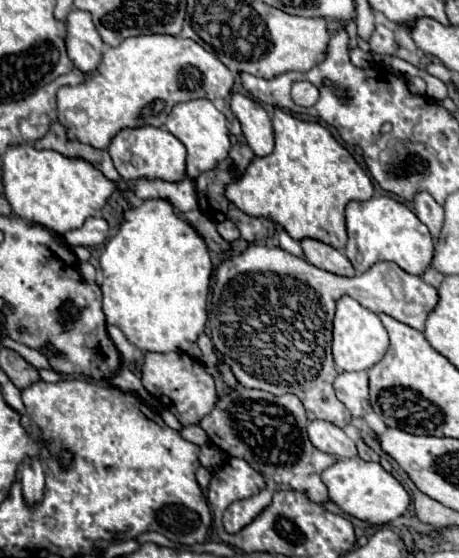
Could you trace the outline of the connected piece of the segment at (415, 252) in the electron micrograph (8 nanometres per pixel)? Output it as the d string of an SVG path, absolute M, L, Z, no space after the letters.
M390 195L372 197L368 201L350 201L346 205L346 229L348 243L344 253L358 273L364 273L376 261L394 261L412 275L422 275L430 267L434 241L428 227L414 215L412 209Z

